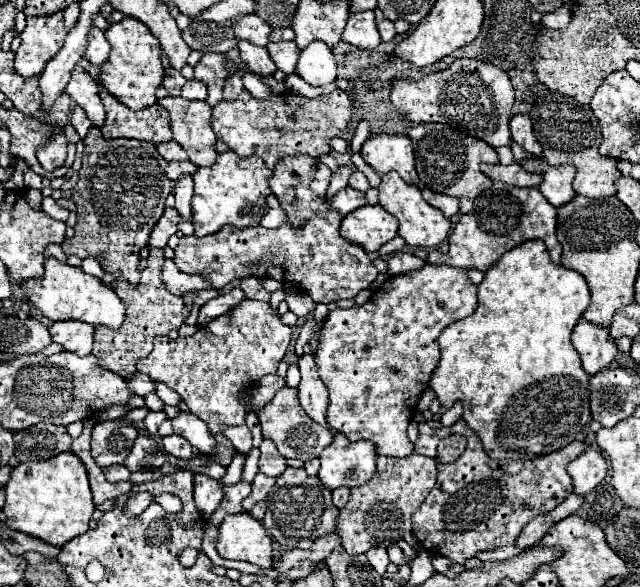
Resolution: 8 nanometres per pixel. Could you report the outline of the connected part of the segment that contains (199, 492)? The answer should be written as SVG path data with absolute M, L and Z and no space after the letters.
M196 475L194 477L194 501L196 501L196 509L198 513L208 521L210 513L216 511L216 507L222 501L222 483L212 479L212 477L204 477L204 475Z

